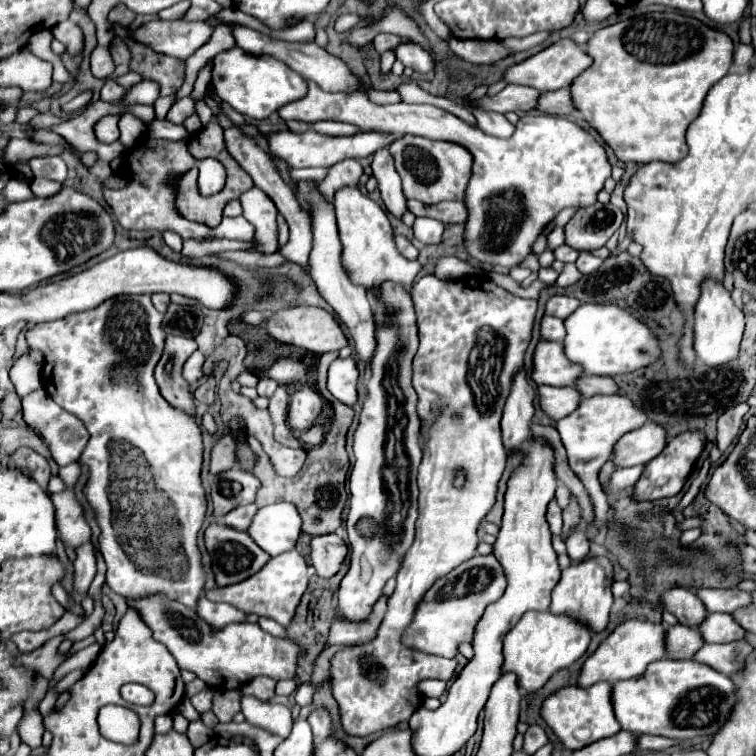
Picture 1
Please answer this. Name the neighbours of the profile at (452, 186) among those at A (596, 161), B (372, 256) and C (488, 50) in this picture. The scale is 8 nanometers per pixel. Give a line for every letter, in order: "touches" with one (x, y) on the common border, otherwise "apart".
A: touches (448, 141)
B: apart
C: apart

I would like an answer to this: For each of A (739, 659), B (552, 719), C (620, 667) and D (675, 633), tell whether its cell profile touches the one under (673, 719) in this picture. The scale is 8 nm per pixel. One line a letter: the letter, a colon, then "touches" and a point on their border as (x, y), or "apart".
A: touches (712, 667)
B: touches (613, 708)
C: touches (641, 673)
D: touches (679, 659)

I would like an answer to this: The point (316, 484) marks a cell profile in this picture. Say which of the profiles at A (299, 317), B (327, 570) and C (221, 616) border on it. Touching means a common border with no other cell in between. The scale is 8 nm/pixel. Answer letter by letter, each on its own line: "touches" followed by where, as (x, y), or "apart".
A: touches (330, 351)
B: touches (325, 533)
C: apart

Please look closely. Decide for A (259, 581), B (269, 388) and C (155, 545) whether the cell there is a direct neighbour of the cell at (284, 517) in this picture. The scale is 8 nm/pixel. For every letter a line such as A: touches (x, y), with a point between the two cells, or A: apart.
A: touches (284, 552)
B: apart
C: apart

